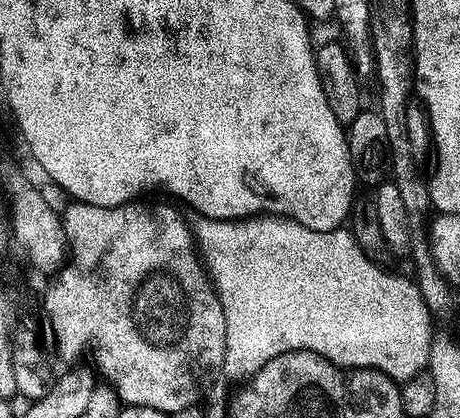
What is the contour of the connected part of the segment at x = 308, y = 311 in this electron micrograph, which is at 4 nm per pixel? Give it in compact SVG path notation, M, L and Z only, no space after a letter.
M281 216L199 217L197 221L192 226L196 249L224 308L226 355L222 361L223 375L253 374L268 360L293 350L312 350L343 368L382 370L393 379L404 374L403 352L394 346L394 342L390 342L390 347L386 347L386 342L378 342L378 346L354 346L354 342L362 342L362 338L350 338L350 334L358 334L358 330L354 330L354 318L346 314L350 306L342 306L342 302L346 302L346 290L342 290L342 286L350 286L350 282L330 282L330 278L354 278L354 286L362 286L362 282L370 278L370 265L362 262L365 252L356 244L349 229L316 232L304 228L304 224L293 218Z

